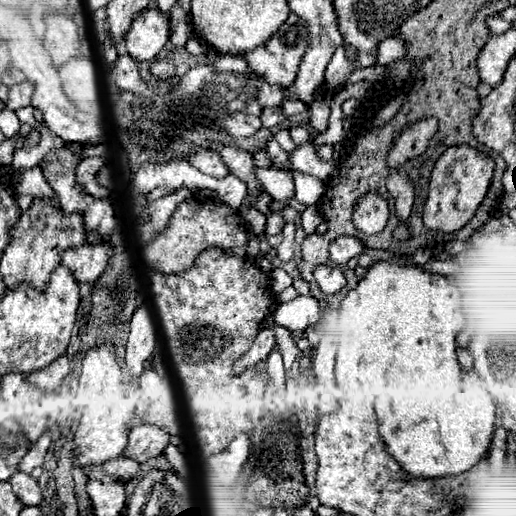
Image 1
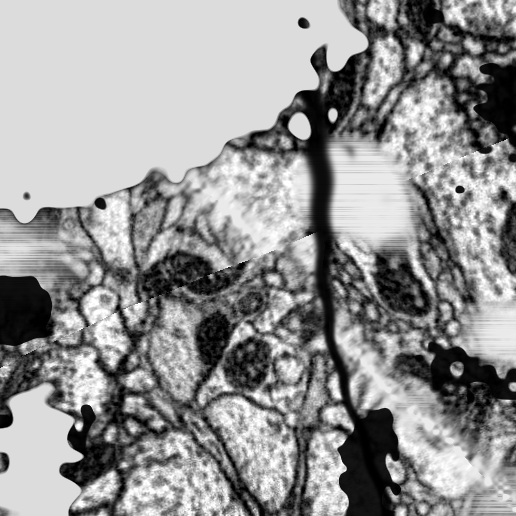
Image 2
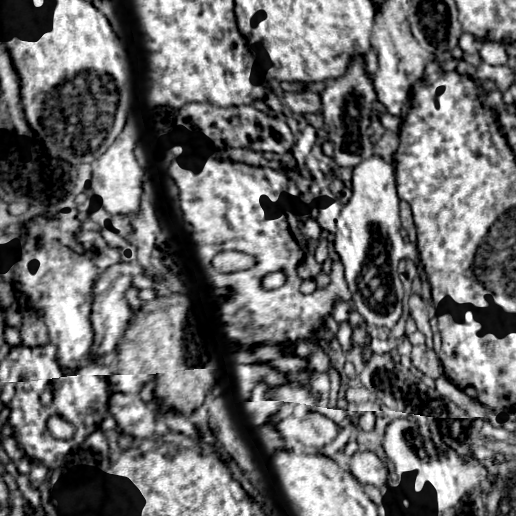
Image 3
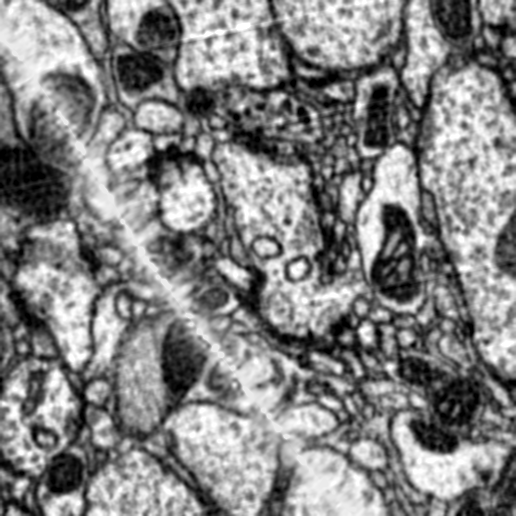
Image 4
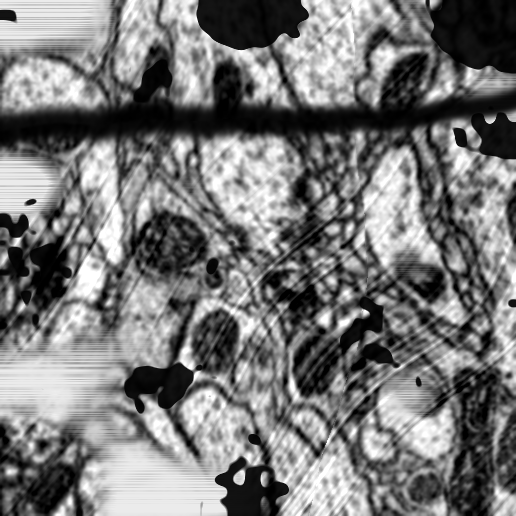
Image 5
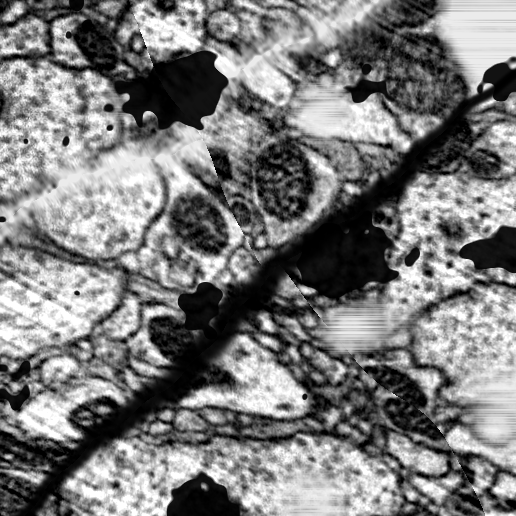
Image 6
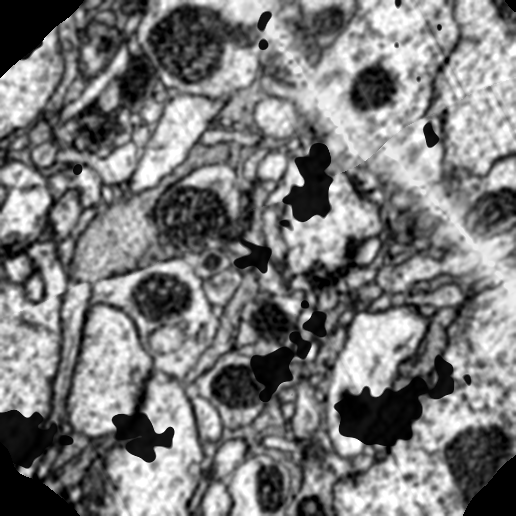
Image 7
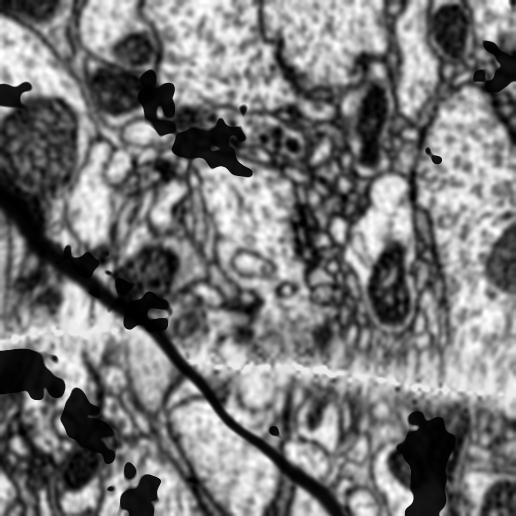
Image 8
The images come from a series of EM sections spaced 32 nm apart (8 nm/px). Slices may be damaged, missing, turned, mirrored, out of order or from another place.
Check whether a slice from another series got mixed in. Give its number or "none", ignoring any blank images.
1

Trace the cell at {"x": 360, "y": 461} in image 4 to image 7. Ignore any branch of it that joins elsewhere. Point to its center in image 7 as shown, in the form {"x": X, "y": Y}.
{"x": 216, "y": 504}

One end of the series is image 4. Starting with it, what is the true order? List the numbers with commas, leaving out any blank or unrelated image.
4, 3, 8, 2, 6, 5, 7

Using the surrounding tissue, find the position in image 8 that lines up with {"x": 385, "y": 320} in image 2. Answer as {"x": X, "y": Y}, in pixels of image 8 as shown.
{"x": 372, "y": 340}

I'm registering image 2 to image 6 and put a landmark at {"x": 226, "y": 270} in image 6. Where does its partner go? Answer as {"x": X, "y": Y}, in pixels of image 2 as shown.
{"x": 277, "y": 333}

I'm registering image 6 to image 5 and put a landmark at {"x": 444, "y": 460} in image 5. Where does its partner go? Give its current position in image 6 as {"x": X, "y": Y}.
{"x": 17, "y": 423}

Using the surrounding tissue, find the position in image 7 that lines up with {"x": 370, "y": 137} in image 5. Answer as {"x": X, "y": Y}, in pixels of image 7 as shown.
{"x": 412, "y": 284}

